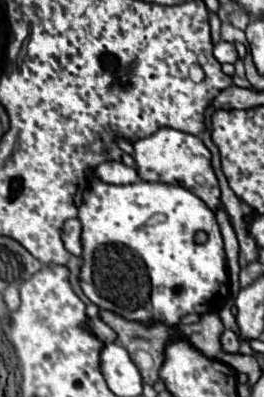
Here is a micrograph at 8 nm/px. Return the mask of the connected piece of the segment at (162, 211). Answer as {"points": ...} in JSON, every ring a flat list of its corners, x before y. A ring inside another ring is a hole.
{"points":[[94,180,78,208,78,220,82,222,82,266,78,282,86,298,100,310,110,310,146,326,164,324,176,328,186,314,198,312,200,304,214,304,226,294,220,290,228,290,224,244,214,212,182,186,142,180,128,186,114,186],[200,230,208,232,206,244,196,244,194,240]]}

